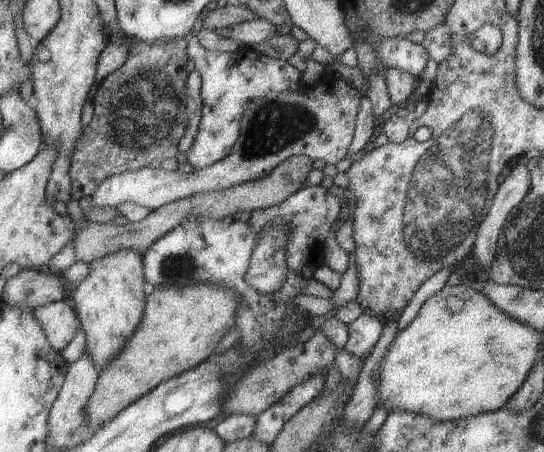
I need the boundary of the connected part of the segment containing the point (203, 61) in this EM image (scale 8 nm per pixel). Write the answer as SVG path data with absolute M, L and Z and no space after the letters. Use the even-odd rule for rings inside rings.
M192 35L187 40L187 52L201 79L202 116L192 146L186 152L186 163L197 170L223 160L231 152L238 137L238 122L248 100L269 91L280 93L301 89L301 72L284 60L257 55L245 48L232 53L208 51L202 48L196 36Z

